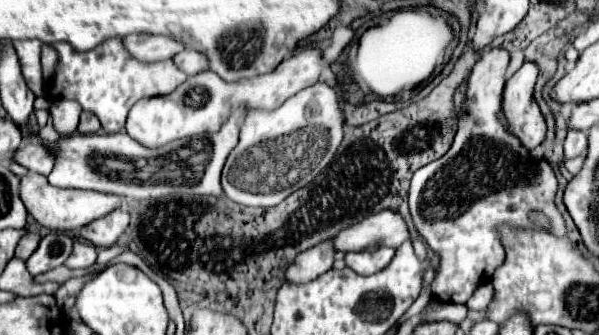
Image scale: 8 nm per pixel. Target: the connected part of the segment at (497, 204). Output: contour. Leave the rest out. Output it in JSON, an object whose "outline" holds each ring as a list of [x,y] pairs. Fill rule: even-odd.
{"outline":[[[491,50],[473,66],[453,146],[445,156],[419,168],[411,178],[409,208],[413,222],[427,246],[441,256],[441,270],[433,280],[433,294],[441,302],[465,304],[505,262],[499,226],[567,236],[565,220],[555,206],[559,184],[553,166],[545,158],[533,158],[501,122],[507,66],[507,50]],[[533,212],[547,216],[549,224],[545,228],[537,226],[529,218]]]}

